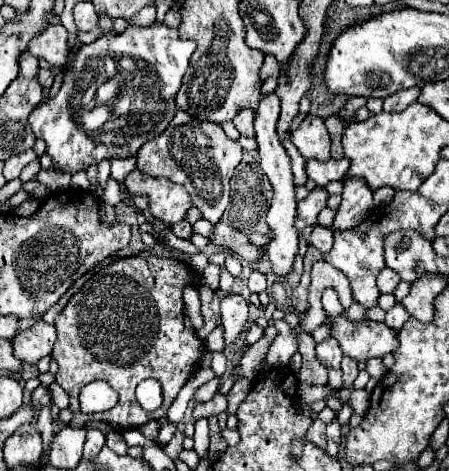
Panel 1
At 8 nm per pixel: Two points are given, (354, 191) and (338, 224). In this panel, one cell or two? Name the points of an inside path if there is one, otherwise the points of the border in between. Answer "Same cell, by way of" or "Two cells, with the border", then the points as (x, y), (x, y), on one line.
Same cell, by way of (345, 207)

